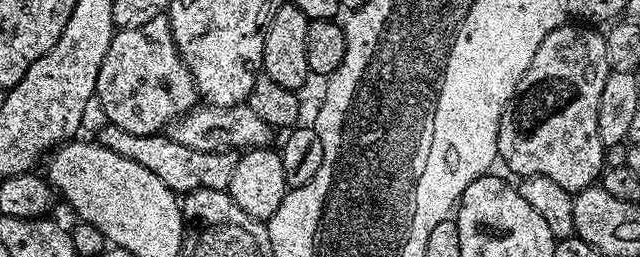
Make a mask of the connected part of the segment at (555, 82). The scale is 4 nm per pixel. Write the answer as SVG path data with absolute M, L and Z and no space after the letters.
M570 23L574 25L559 24L557 29L553 29L548 35L544 35L544 43L540 43L540 47L536 47L536 55L532 55L532 63L528 67L528 71L524 71L524 75L518 84L517 96L506 106L506 110L502 113L502 122L498 128L498 156L501 164L506 164L514 173L519 173L519 178L527 177L547 177L552 179L552 183L560 183L560 187L577 191L579 189L591 188L599 180L600 174L604 168L604 147L600 143L600 135L596 127L596 115L600 105L600 95L604 92L604 83L608 79L611 67L608 63L608 55L606 54L606 38L600 32L593 33L590 29L581 29L581 24Z

